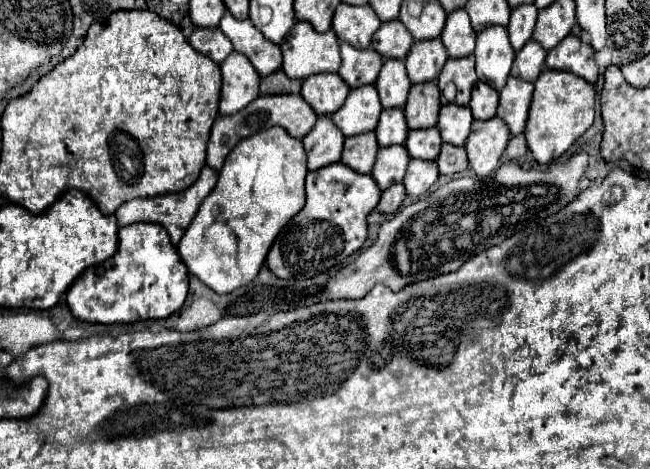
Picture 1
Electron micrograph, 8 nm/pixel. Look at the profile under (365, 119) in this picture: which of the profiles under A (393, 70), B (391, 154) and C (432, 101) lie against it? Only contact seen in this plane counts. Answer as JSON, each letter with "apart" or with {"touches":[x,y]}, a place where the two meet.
{"A":{"touches":[378,96]},"B":"apart","C":"apart"}

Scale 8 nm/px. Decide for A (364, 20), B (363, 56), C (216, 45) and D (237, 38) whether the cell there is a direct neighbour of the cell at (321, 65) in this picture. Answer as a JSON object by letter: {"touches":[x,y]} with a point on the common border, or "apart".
{"A":{"touches":[335,34]},"B":{"touches":[340,56]},"C":"apart","D":{"touches":[282,56]}}

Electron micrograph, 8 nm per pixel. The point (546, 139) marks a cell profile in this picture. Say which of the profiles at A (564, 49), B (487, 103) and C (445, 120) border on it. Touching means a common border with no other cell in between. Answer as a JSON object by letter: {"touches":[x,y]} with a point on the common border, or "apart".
{"A":{"touches":[571,73]},"B":"apart","C":"apart"}

